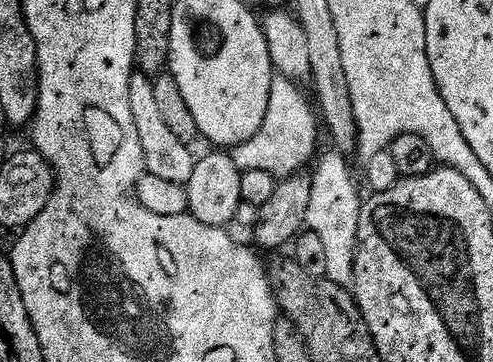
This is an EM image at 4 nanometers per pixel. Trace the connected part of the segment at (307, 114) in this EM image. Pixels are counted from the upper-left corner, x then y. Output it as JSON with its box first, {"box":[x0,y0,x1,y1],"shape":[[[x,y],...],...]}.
{"box":[232,76,319,178],"shape":[[[284,76],[274,77],[269,111],[263,120],[263,128],[251,140],[244,142],[243,145],[234,147],[232,151],[236,166],[243,172],[246,170],[263,170],[274,174],[277,178],[288,177],[290,174],[298,173],[304,167],[301,165],[312,156],[313,149],[317,146],[317,122],[319,126],[319,114],[311,105],[311,102],[311,107],[309,107],[309,102],[305,99],[304,92],[297,86],[300,85],[292,78]]]}

